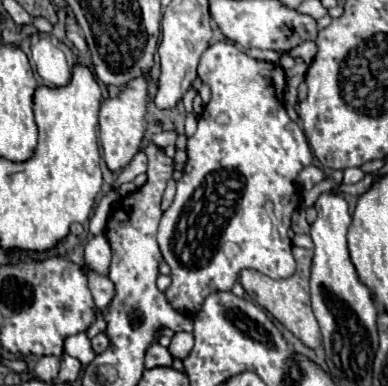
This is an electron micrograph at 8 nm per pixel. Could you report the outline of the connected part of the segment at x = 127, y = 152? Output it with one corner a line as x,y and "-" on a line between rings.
138,78
132,80
124,90
116,96
102,102
100,108
100,142
104,150
104,160
110,172
120,172
130,164
134,154
140,150
142,136
144,136
144,114
146,114
146,96
148,84

